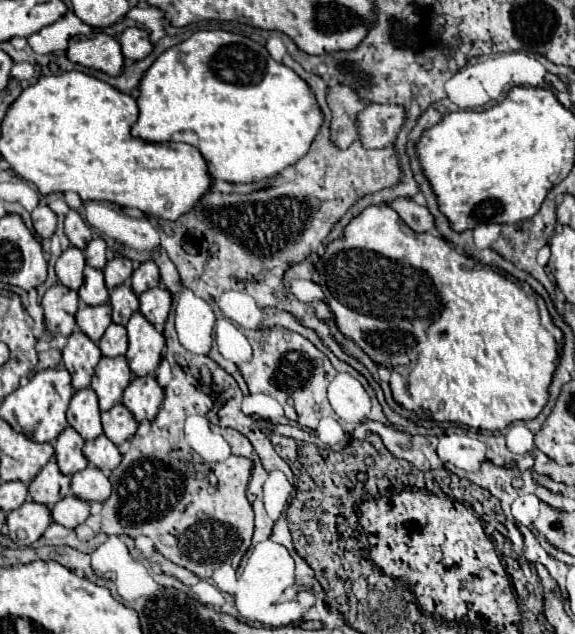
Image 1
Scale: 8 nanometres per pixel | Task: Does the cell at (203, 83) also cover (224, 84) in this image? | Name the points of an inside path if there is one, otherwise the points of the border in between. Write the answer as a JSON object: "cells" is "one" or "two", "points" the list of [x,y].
{"cells":"one","points":[[214,83]]}

